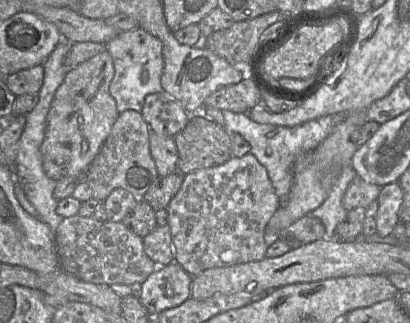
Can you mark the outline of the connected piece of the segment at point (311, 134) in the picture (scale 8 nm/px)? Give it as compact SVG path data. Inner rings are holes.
M224 110L222 126L229 133L240 134L250 145L250 153L265 167L277 196L286 199L294 178L294 163L303 154L313 151L348 114L322 116L291 127L260 124L253 121L248 113Z

